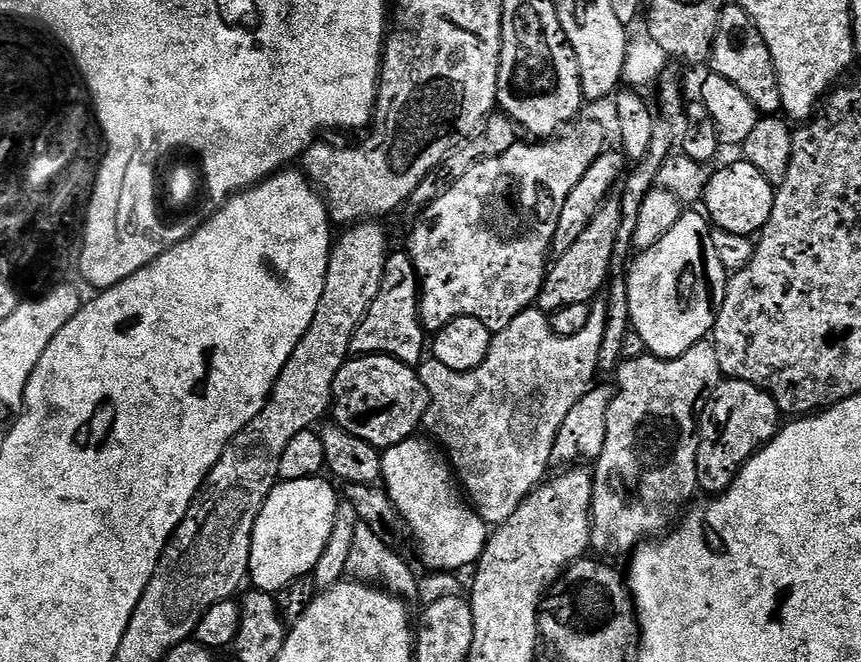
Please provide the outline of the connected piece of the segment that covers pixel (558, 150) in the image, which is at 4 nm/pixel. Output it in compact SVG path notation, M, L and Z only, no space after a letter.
M577 119L571 126L551 138L544 138L539 142L528 142L532 144L517 142L514 146L510 146L510 150L506 150L506 154L498 154L498 158L486 158L482 162L478 162L463 178L454 182L454 186L450 186L450 190L446 190L446 194L442 194L433 204L428 205L417 215L420 217L417 218L416 225L413 226L412 233L408 236L406 251L416 268L416 276L420 279L420 324L425 333L438 333L442 330L442 326L446 326L459 316L473 316L495 334L506 330L506 326L510 326L510 322L514 322L514 318L518 318L518 314L527 312L535 305L550 267L550 249L554 230L558 226L558 214L562 214L562 206L566 203L566 198L570 198L570 190L574 190L574 186L578 186L578 182L582 182L582 174L586 174L586 170L590 170L592 163L606 150L603 126L596 120L584 119Z

